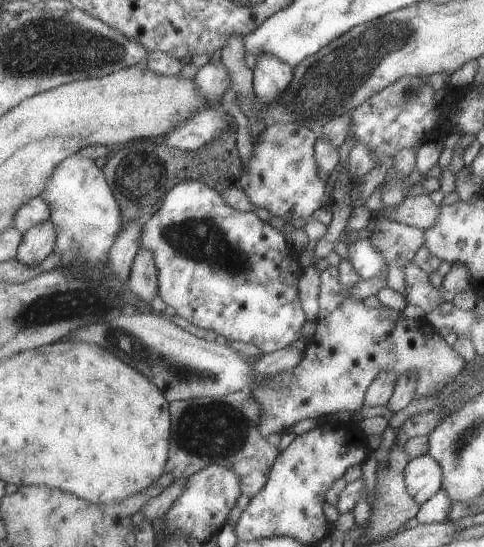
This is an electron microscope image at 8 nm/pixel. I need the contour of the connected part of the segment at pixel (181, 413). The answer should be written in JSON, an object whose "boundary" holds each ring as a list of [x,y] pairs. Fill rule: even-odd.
{"boundary":[[[245,390],[221,397],[198,397],[172,402],[174,436],[168,472],[177,479],[189,479],[210,465],[222,465],[237,474],[242,493],[250,499],[268,482],[271,468],[280,454],[261,435],[260,405]]]}

